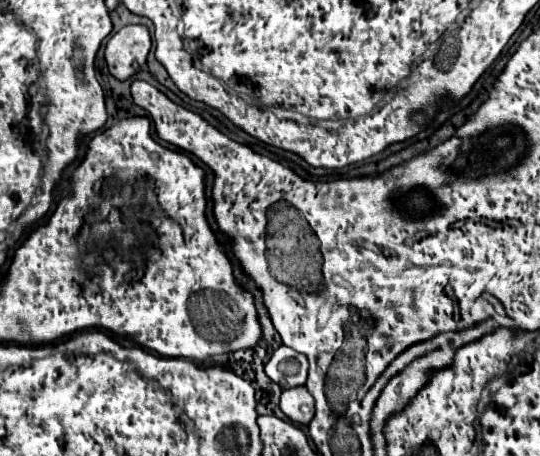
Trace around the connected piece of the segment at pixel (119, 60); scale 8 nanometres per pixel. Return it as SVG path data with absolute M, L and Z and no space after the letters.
M125 25L109 41L105 61L115 79L129 79L147 61L151 49L149 29L145 25Z

